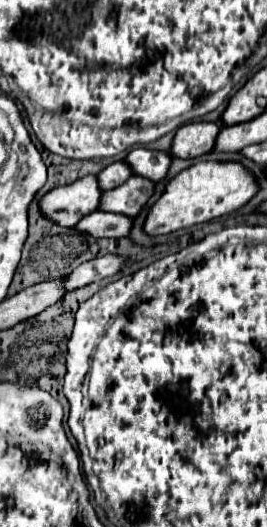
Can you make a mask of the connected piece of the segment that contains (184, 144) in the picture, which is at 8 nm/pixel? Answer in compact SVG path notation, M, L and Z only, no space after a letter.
M206 121L186 123L176 131L170 153L182 159L194 159L204 153L210 153L214 149L218 131L220 127L216 123L206 123Z

